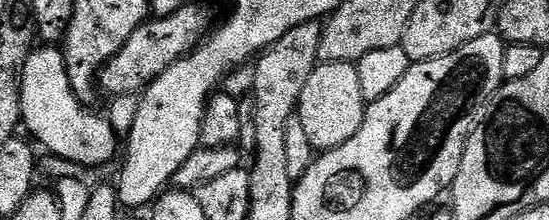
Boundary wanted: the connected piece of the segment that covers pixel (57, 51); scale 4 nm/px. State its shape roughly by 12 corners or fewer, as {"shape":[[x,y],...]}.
{"shape":[[59,47],[26,58],[22,124],[92,170],[115,158],[109,120],[74,94]]}

